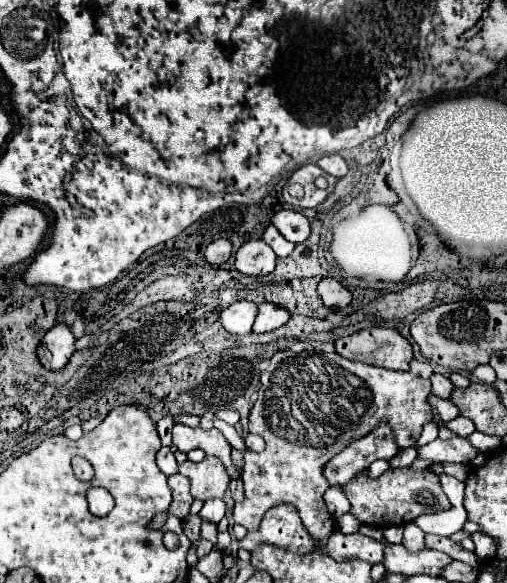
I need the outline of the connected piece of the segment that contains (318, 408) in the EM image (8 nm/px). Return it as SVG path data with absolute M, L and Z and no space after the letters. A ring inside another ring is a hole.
M290 349L274 353L268 369L262 371L262 389L258 391L258 399L248 417L248 429L266 441L266 449L262 453L244 453L242 481L246 497L242 503L234 505L234 521L244 525L248 531L256 531L262 521L262 515L268 509L272 509L274 505L292 503L312 537L326 539L335 530L335 520L330 517L322 499L324 491L330 487L322 475L324 463L332 459L336 453L340 453L354 439L368 435L368 431L372 431L382 417L388 417L400 449L414 447L422 433L422 427L430 423L434 417L428 397L430 379L422 379L412 373L400 373L358 361L348 361L342 359L338 353L292 353Z

